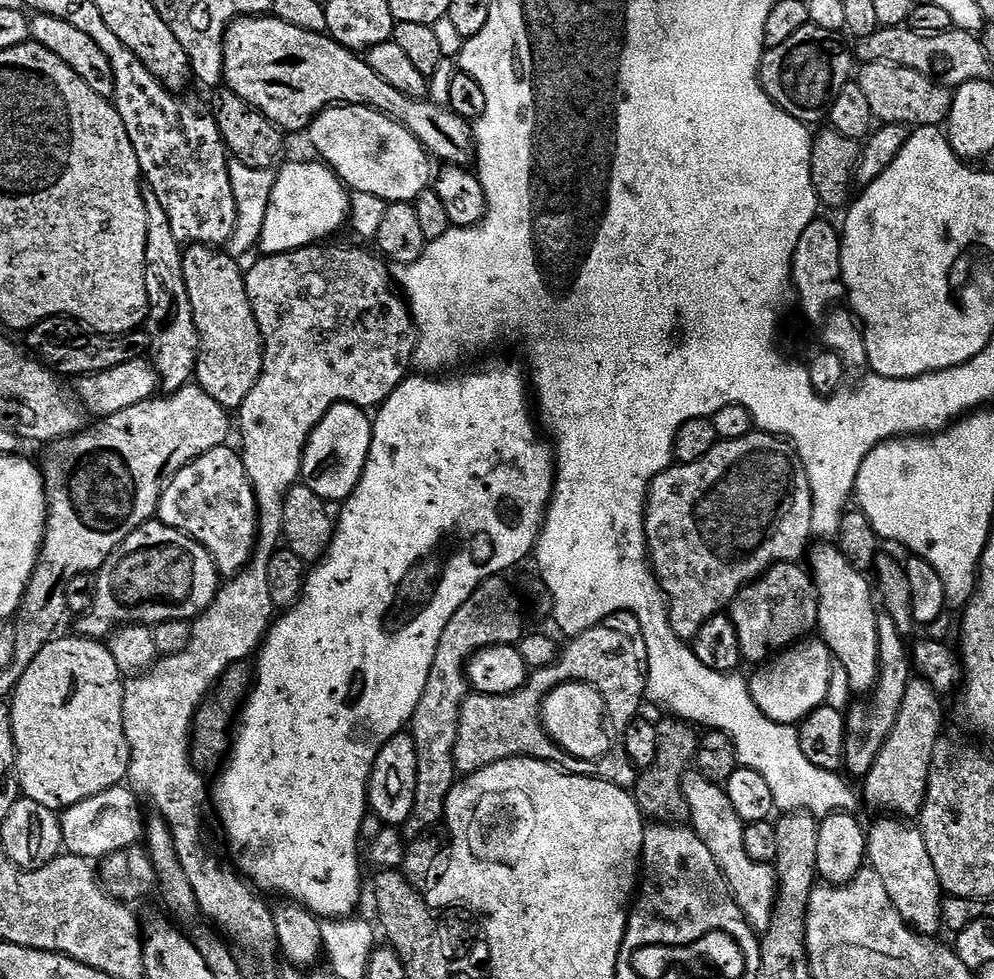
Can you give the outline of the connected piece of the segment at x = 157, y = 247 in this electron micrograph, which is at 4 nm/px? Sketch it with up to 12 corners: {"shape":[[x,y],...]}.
{"shape":[[144,188],[150,363],[159,387],[193,379],[184,254]]}

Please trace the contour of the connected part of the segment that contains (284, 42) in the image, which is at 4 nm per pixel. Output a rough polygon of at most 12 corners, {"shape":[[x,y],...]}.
{"shape":[[272,14],[224,35],[223,83],[285,134],[363,104],[468,166],[473,125]]}

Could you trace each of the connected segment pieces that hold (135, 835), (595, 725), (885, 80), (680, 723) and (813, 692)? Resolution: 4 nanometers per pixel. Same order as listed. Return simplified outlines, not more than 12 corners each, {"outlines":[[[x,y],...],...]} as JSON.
{"outlines":[[[117,786],[63,809],[64,848],[99,862],[143,837]],[[560,684],[542,704],[549,737],[571,759],[613,749],[605,700]],[[897,64],[859,69],[873,117],[943,125],[952,92]],[[656,724],[658,758],[639,773],[640,811],[662,824],[691,821],[682,778],[698,732]],[[805,638],[759,665],[762,714],[796,726],[829,699],[834,657]]]}

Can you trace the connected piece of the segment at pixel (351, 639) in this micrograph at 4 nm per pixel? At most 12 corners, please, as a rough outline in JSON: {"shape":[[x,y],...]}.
{"shape":[[512,364],[409,375],[214,784],[261,893],[360,904],[374,762],[556,479]]}

